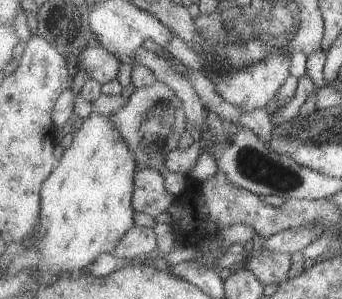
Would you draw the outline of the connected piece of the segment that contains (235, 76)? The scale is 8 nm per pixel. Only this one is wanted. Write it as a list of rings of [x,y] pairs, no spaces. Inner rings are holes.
[[[275,53],[269,59],[241,69],[241,71],[231,71],[225,77],[214,77],[216,88],[222,97],[235,107],[239,107],[245,113],[257,111],[257,109],[265,109],[266,105],[275,99],[277,93],[280,93],[282,87],[287,83],[287,79],[291,77],[294,65],[294,57],[285,55],[285,53]]]

